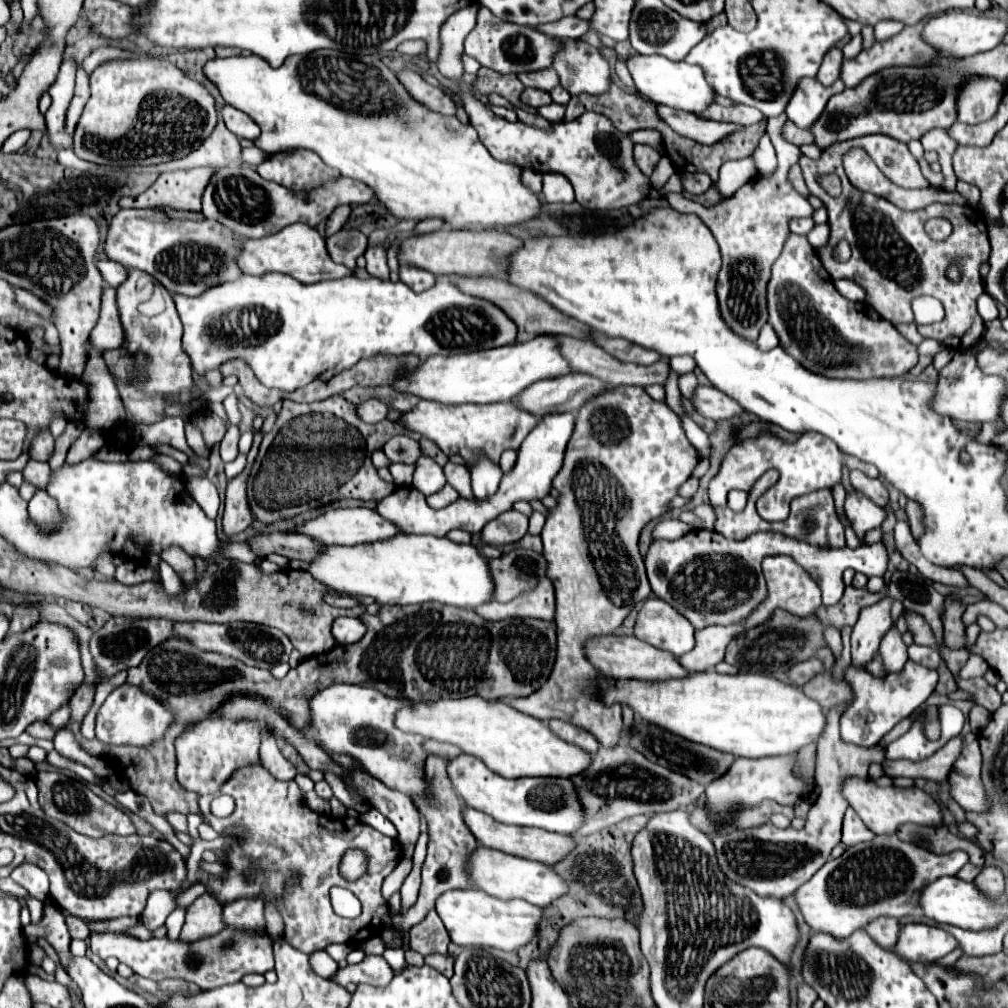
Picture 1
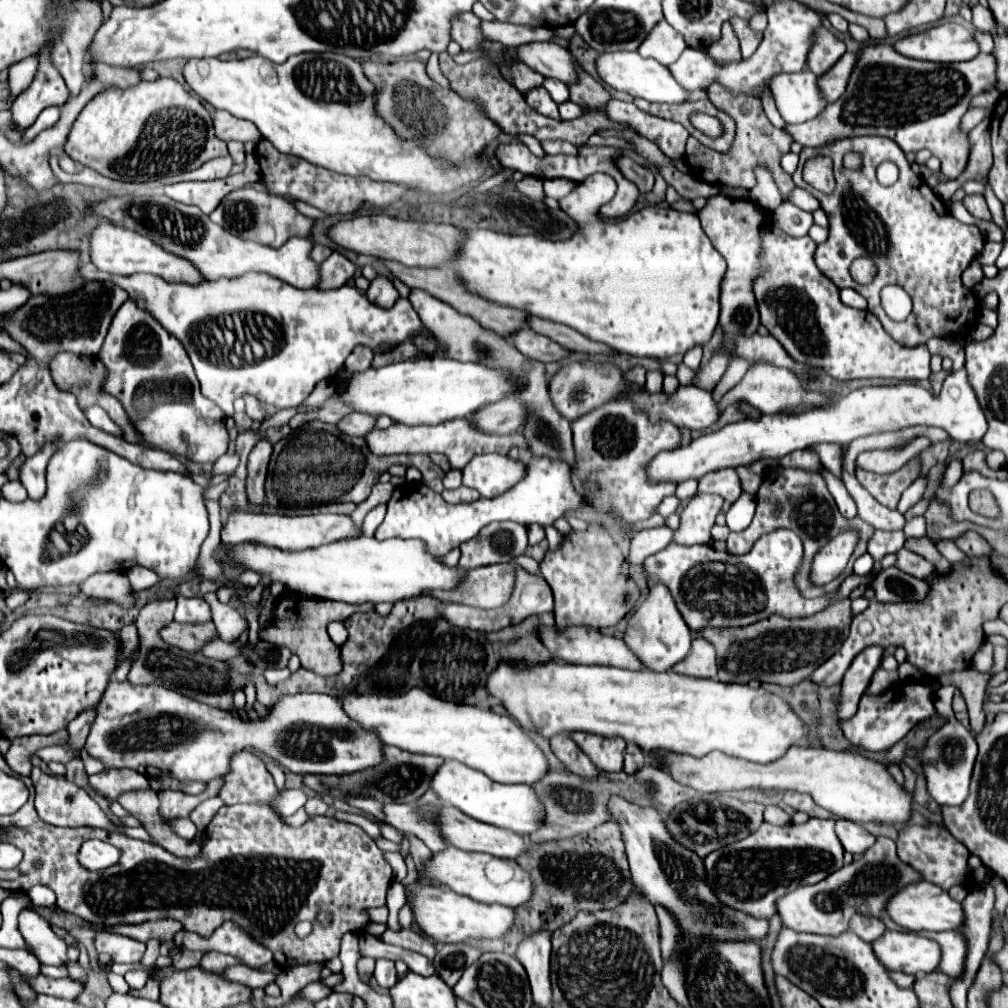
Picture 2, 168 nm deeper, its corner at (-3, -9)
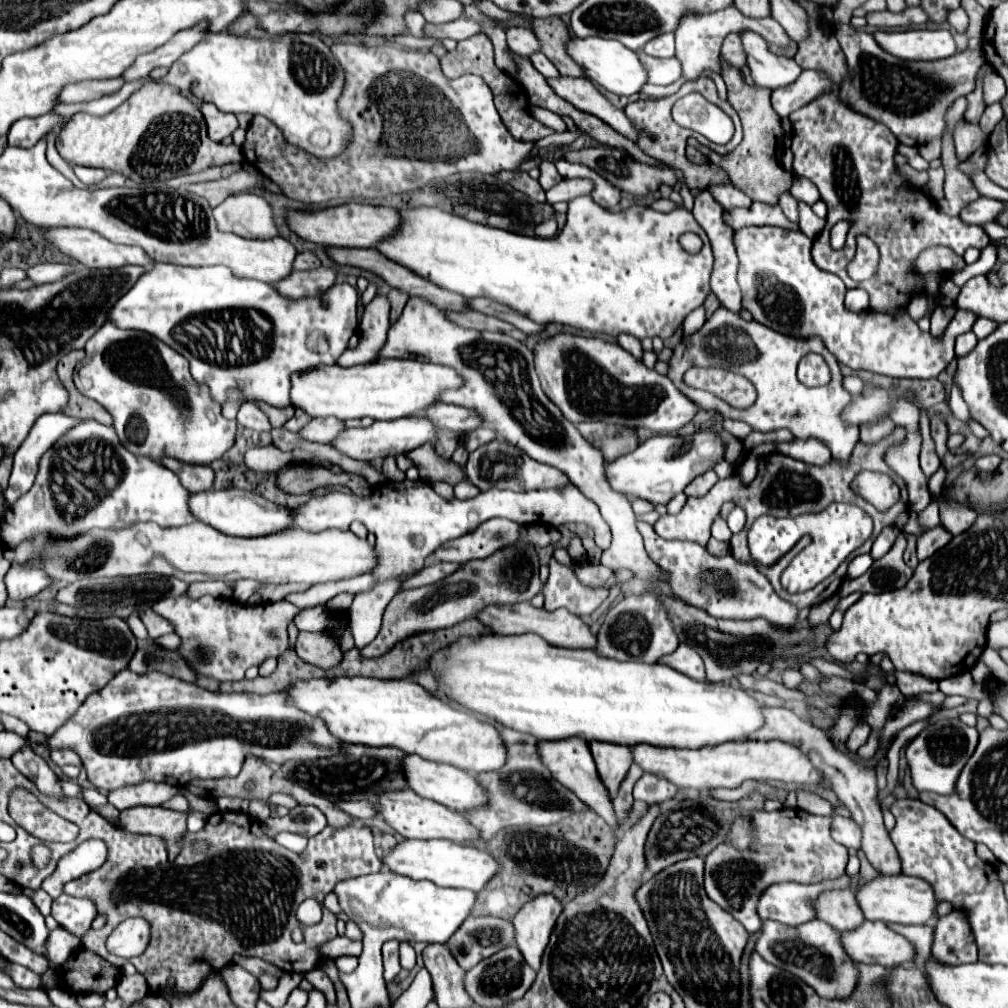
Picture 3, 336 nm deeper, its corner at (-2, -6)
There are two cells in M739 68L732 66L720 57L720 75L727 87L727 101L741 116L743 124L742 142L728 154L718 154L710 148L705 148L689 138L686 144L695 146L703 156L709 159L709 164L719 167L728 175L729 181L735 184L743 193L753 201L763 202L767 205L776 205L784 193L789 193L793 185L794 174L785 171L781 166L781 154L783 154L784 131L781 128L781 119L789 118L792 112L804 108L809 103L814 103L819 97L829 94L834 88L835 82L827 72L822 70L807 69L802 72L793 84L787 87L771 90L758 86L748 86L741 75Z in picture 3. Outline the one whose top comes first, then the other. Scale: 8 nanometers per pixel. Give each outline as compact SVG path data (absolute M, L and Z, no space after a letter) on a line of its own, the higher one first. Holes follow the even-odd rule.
M720 57L720 75L727 87L727 101L733 109L741 116L743 124L742 142L728 154L718 154L710 148L705 148L689 138L686 144L695 146L703 156L709 159L709 164L719 167L728 175L729 181L735 184L743 193L747 194L753 201L763 202L767 205L776 205L784 193L789 193L793 185L794 174L785 171L781 166L781 154L783 154L784 131L781 128L781 117L776 115L770 104L772 90L758 86L748 86L741 75L739 68L732 66Z
M807 69L793 84L772 90L770 104L776 115L789 118L792 112L829 94L834 84L835 82L826 71Z

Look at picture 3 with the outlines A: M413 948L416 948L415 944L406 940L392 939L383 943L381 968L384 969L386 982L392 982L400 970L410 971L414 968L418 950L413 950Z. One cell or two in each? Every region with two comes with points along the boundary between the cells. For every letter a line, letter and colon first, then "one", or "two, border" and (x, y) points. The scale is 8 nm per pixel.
A: two, border (399, 941), (398, 955), (402, 968)

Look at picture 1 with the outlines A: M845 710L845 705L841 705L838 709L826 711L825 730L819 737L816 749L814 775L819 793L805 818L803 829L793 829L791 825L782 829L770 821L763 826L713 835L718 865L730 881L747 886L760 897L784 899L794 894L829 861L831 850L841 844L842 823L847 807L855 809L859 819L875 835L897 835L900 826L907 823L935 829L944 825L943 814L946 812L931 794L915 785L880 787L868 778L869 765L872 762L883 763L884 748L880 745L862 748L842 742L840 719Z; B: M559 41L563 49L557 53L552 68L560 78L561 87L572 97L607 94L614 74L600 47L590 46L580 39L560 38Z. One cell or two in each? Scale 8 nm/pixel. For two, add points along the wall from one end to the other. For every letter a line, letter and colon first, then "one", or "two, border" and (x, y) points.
A: two, border (868, 778), (850, 777), (841, 786), (841, 793), (849, 806)
B: one

